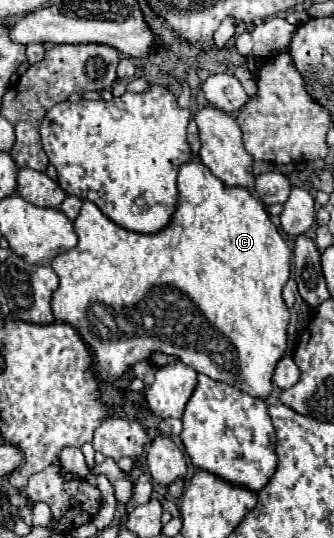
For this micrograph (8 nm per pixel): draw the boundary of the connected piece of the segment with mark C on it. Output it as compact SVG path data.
M186 162L180 168L178 192L180 192L180 198L178 198L178 208L172 216L172 222L168 224L168 228L160 230L158 234L136 234L126 228L120 228L110 218L106 218L94 202L84 200L84 206L82 206L78 218L74 220L78 244L74 248L58 254L50 262L52 270L60 278L60 284L56 288L56 292L52 294L52 302L50 302L52 314L58 322L66 322L66 324L72 324L72 328L76 328L76 332L80 334L84 344L92 350L94 360L112 376L122 376L136 362L146 360L146 358L150 358L152 352L160 350L160 352L178 356L186 366L194 368L200 374L206 374L218 382L232 384L234 388L240 388L242 392L246 392L250 396L266 400L274 388L274 382L272 382L274 368L286 352L286 328L288 328L288 320L290 320L290 310L284 304L282 288L290 276L292 250L280 236L278 228L270 222L268 212L264 210L264 204L260 200L256 200L246 188L226 188L202 162Z

